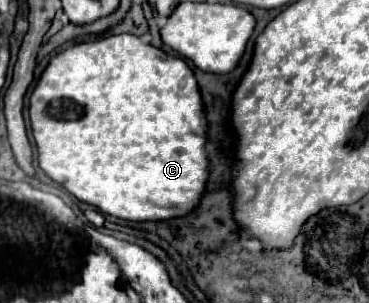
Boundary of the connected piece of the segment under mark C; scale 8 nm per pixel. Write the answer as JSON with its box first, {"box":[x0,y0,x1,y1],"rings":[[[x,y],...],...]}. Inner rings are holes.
{"box":[29,33,209,221],"rings":[[[127,33],[125,35],[109,35],[109,37],[101,37],[95,41],[85,41],[85,43],[67,47],[61,53],[57,53],[49,61],[49,65],[45,67],[45,71],[41,73],[39,81],[33,87],[33,93],[29,97],[29,119],[31,119],[33,141],[37,147],[39,169],[43,169],[49,179],[63,185],[79,201],[89,203],[107,215],[115,215],[115,217],[127,219],[127,221],[163,221],[163,219],[179,217],[179,215],[193,211],[199,203],[199,197],[203,195],[209,163],[205,157],[203,103],[201,103],[201,93],[199,93],[195,75],[183,59],[173,57],[173,55],[169,55],[149,43],[143,43],[135,35],[127,35]]]}

